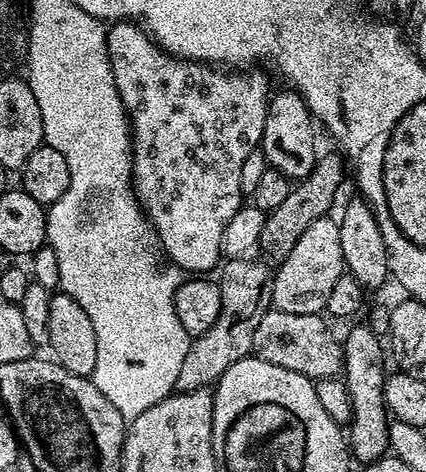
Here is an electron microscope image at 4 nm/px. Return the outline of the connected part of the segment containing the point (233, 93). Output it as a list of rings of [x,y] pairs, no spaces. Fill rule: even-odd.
[[[128,20],[109,25],[106,53],[112,66],[114,85],[130,120],[134,195],[158,235],[165,259],[182,269],[183,273],[210,274],[223,259],[224,232],[238,209],[243,207],[240,170],[244,166],[244,158],[261,145],[266,105],[272,88],[266,85],[266,76],[262,72],[223,70],[174,56],[164,51],[141,24]]]

